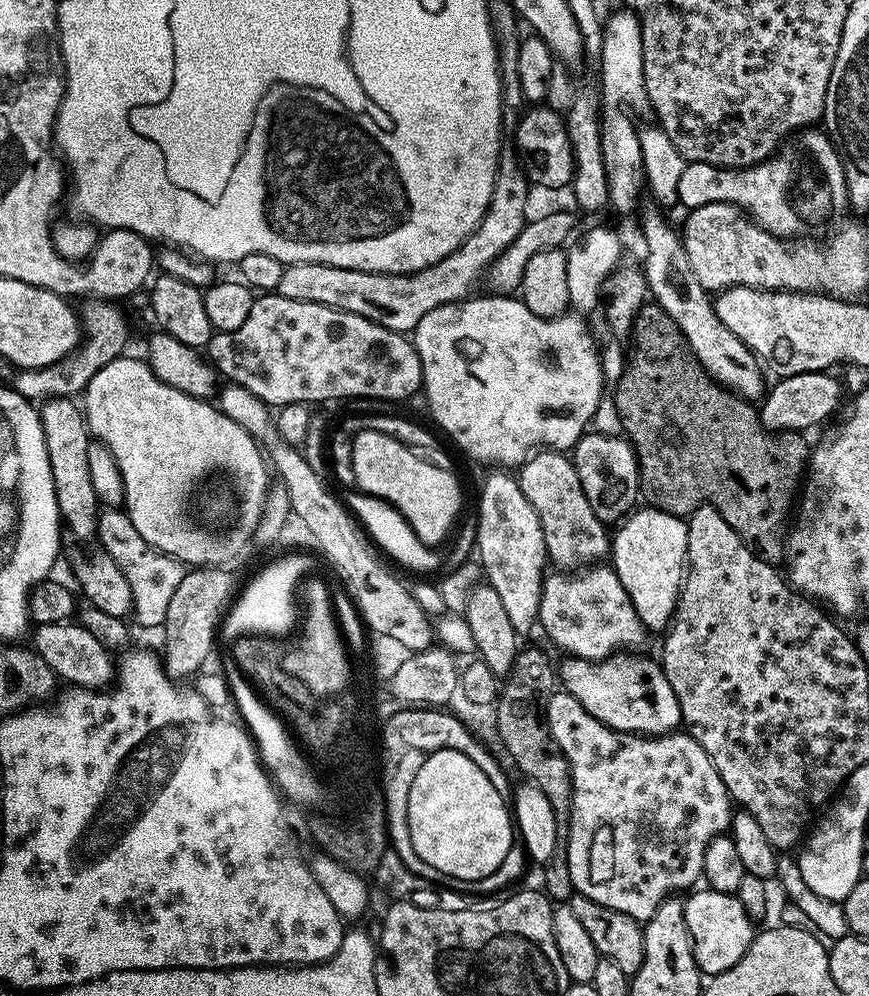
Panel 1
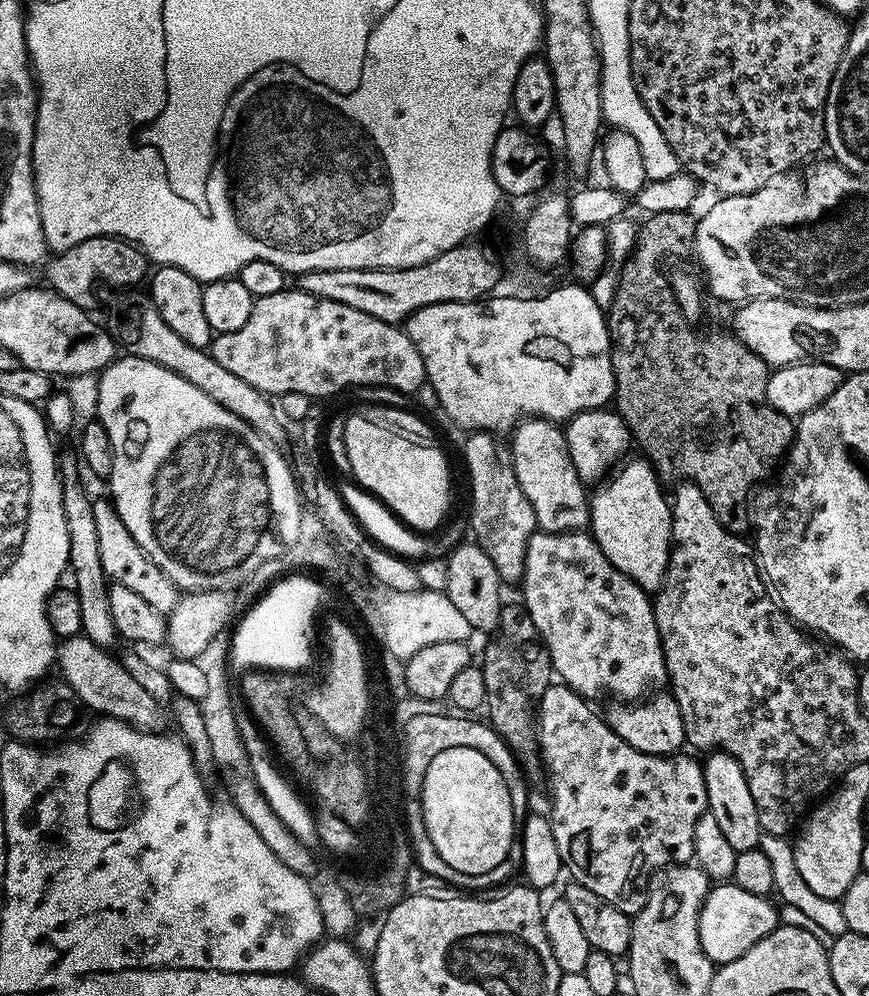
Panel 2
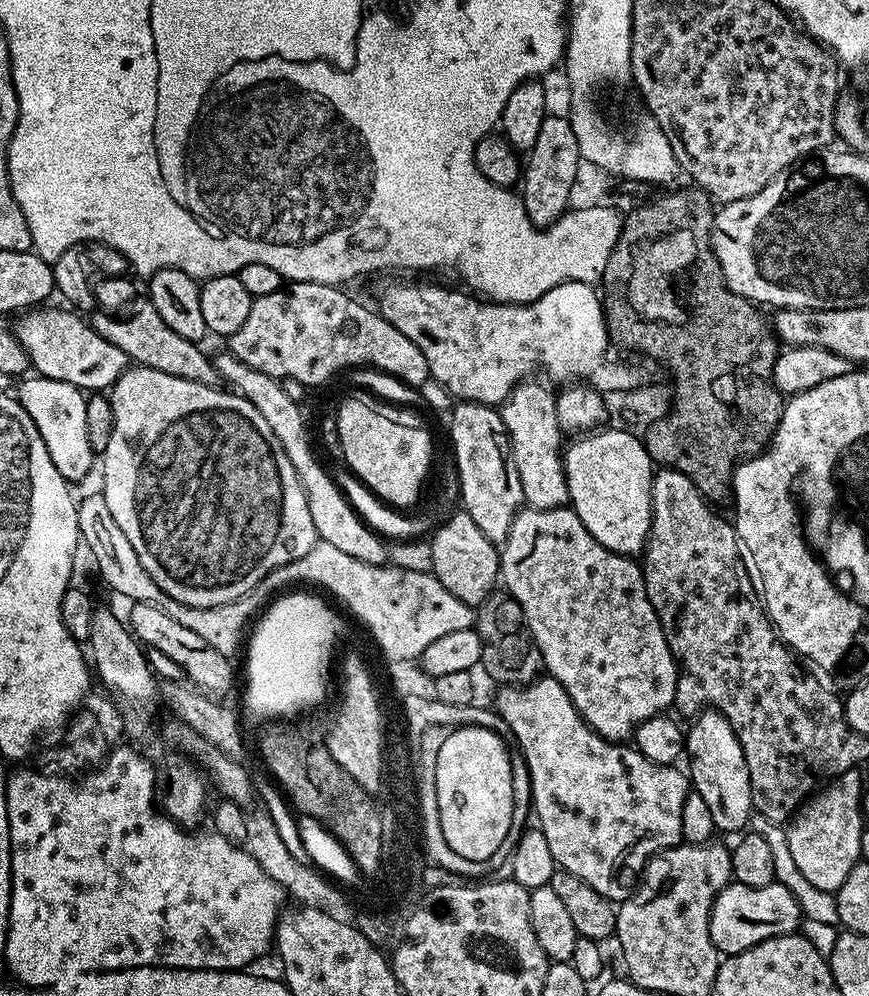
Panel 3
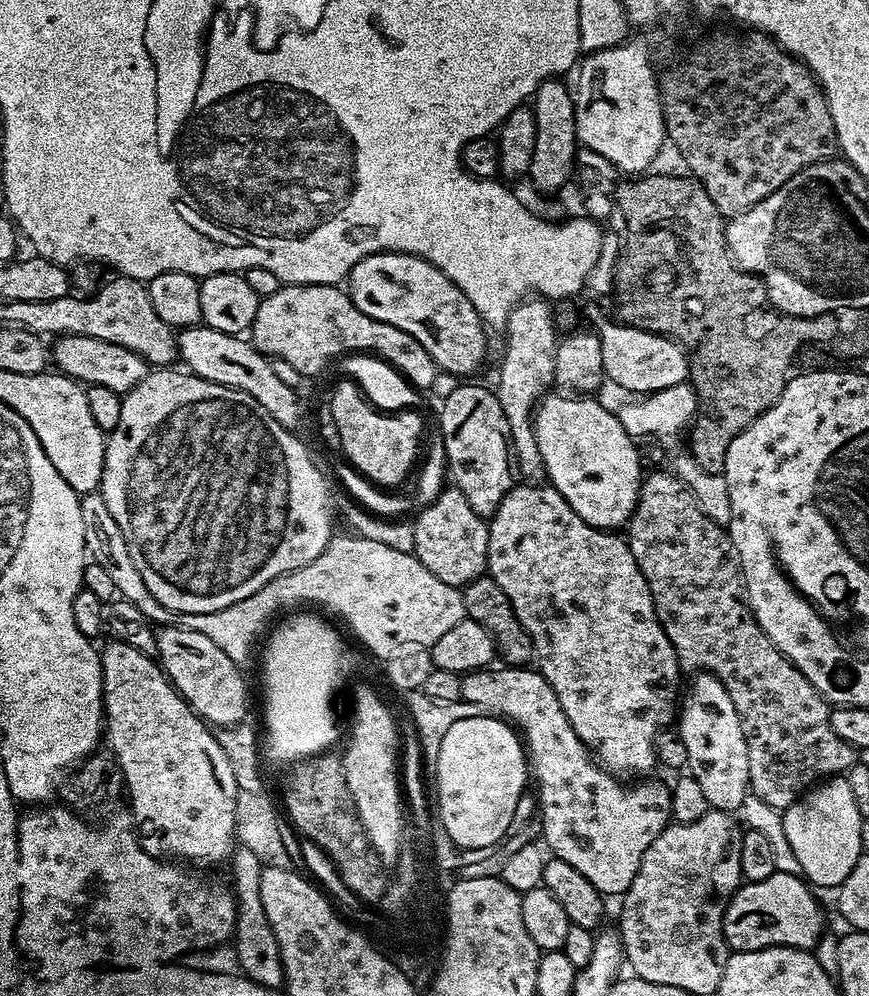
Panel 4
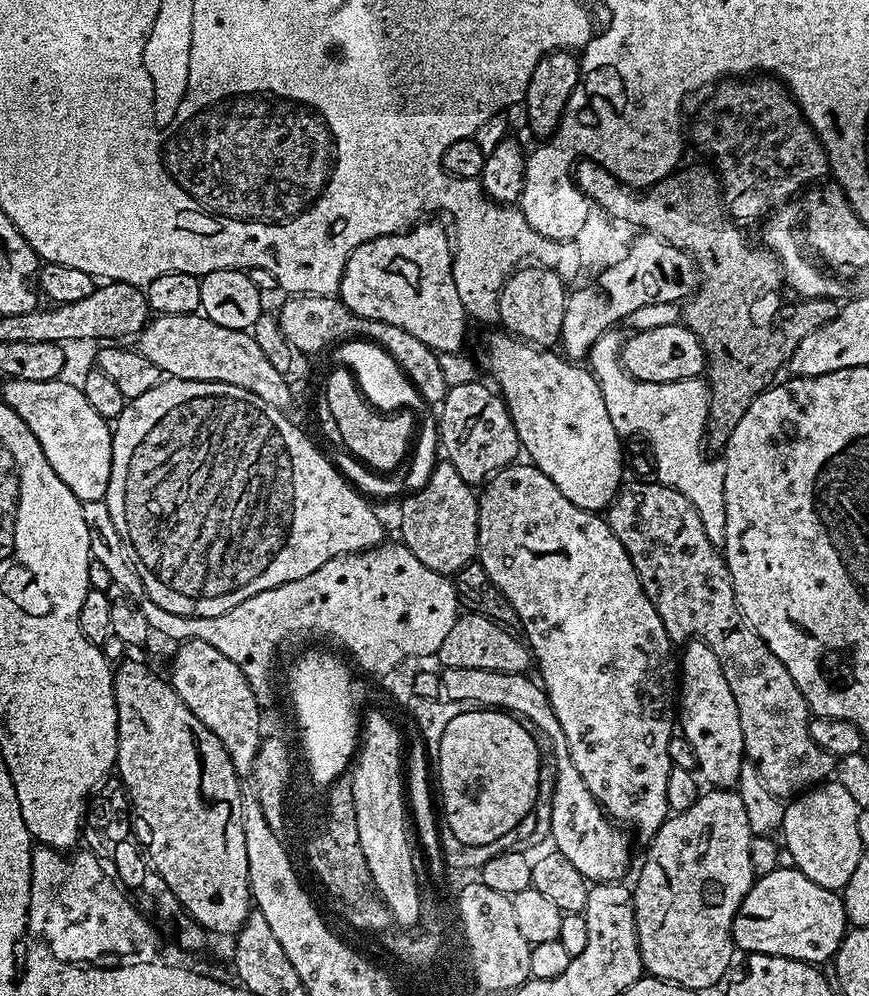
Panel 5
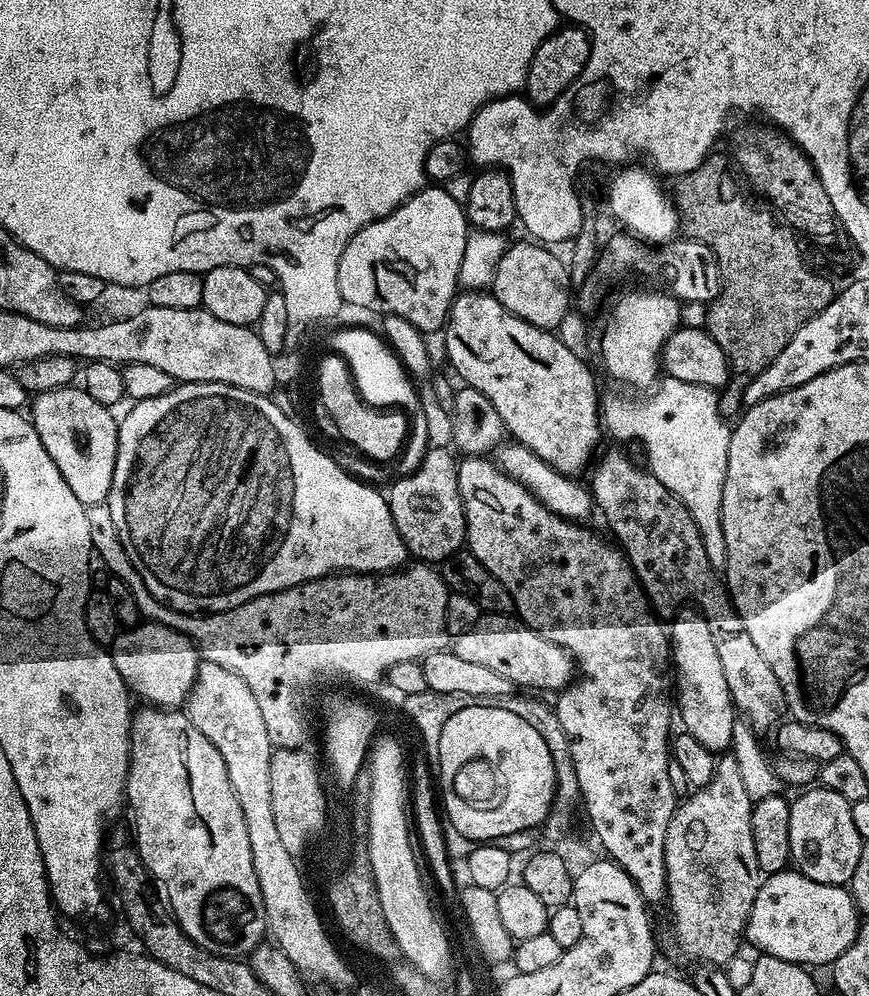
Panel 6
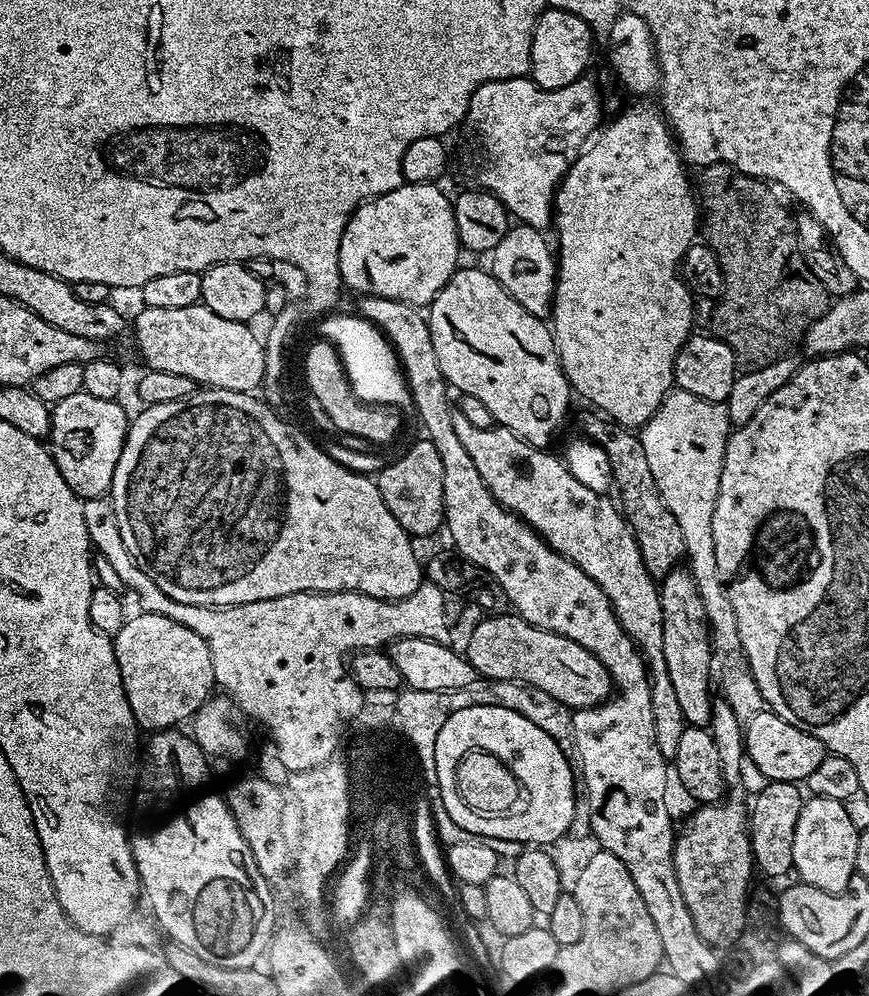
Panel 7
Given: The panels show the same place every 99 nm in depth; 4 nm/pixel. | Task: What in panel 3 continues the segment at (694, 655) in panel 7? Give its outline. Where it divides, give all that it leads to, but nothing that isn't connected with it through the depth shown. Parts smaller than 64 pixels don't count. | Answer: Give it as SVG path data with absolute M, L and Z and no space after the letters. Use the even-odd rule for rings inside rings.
M705 710L691 721L686 728L686 765L690 773L691 787L710 806L710 815L714 818L717 833L736 832L749 827L749 820L754 815L752 791L750 790L750 770L746 770L746 754L742 754L742 746L730 726L730 722L718 711Z

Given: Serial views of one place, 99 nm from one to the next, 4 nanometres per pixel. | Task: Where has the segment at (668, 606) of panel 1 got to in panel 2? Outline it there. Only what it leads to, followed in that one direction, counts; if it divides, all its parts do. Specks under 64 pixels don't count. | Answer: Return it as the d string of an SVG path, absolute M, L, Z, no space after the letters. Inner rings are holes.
M629 459L627 462L621 463L595 489L597 492L591 493L590 535L602 550L602 554L606 554L606 558L613 566L622 570L622 574L629 576L639 588L643 588L645 592L652 594L659 589L660 583L664 581L664 575L668 569L668 556L672 553L672 505L666 492L664 496L663 490L660 489L662 480L656 469L647 459L639 459Z

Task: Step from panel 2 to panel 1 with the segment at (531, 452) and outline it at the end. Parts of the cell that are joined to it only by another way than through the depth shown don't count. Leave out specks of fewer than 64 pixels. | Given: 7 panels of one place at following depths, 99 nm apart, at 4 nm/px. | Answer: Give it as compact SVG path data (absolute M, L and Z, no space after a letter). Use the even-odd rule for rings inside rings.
M537 450L520 465L518 479L522 494L534 506L534 514L542 522L542 534L548 547L549 561L560 570L583 570L596 566L609 555L610 532L590 510L590 502L578 482L578 470L560 450Z

